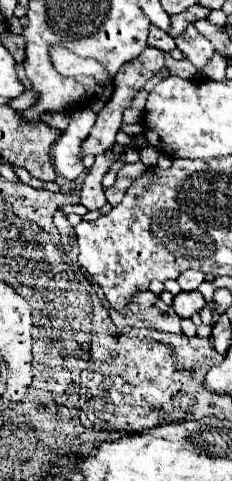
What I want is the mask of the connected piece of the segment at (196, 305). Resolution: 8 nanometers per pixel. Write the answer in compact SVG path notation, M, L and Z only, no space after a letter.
M180 291L172 303L178 317L192 317L206 307L206 299L198 291Z

